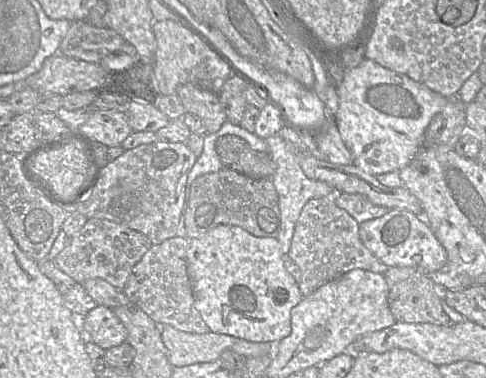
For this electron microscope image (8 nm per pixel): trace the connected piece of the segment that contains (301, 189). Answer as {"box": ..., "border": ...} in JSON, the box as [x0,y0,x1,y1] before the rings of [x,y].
{"box":[265,134,335,255],"border":[[[275,134],[269,136],[265,139],[265,142],[277,165],[277,169],[271,177],[271,180],[278,194],[281,213],[281,229],[278,240],[281,243],[282,253],[288,255],[294,229],[304,205],[313,198],[331,197],[334,195],[335,190],[329,184],[323,181],[310,179],[304,174],[298,163],[298,152],[302,151],[302,149],[286,140],[282,135]]]}

